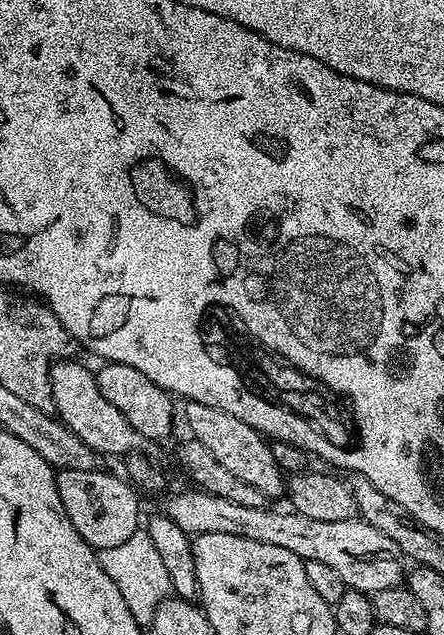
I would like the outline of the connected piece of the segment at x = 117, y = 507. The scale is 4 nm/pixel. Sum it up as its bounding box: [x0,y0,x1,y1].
[56,469,139,551]

